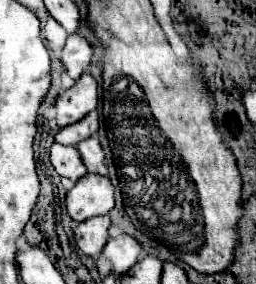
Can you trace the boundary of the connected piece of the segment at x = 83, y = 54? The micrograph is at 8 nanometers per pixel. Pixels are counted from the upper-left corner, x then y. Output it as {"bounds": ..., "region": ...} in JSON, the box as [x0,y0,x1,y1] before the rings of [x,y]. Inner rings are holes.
{"bounds":[60,35,92,79],"region":[[[70,35],[64,49],[62,49],[62,59],[60,61],[62,61],[64,71],[72,79],[78,79],[88,69],[90,55],[92,55],[90,43],[80,35]]]}

